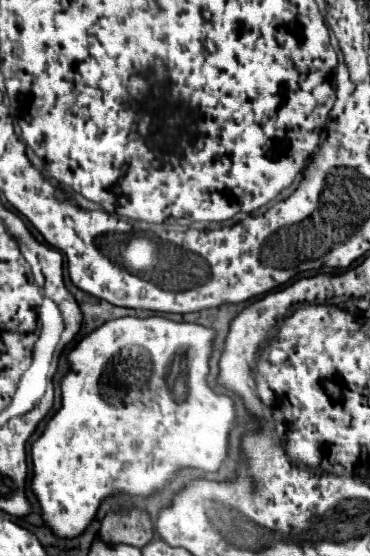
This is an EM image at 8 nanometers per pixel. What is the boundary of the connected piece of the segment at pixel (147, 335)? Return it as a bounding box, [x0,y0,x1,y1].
[32,316,234,538]

